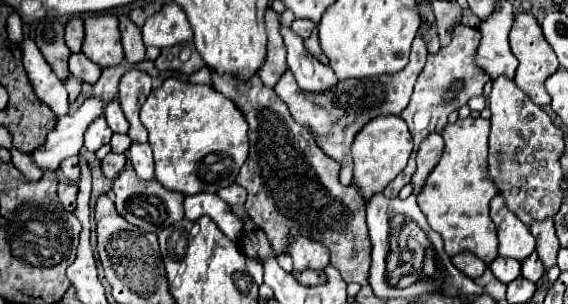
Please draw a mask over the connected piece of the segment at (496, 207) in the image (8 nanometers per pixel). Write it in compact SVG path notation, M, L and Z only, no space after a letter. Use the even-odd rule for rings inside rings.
M497 195L491 201L491 219L497 225L499 233L499 255L525 261L535 251L535 239L505 205L503 197Z

